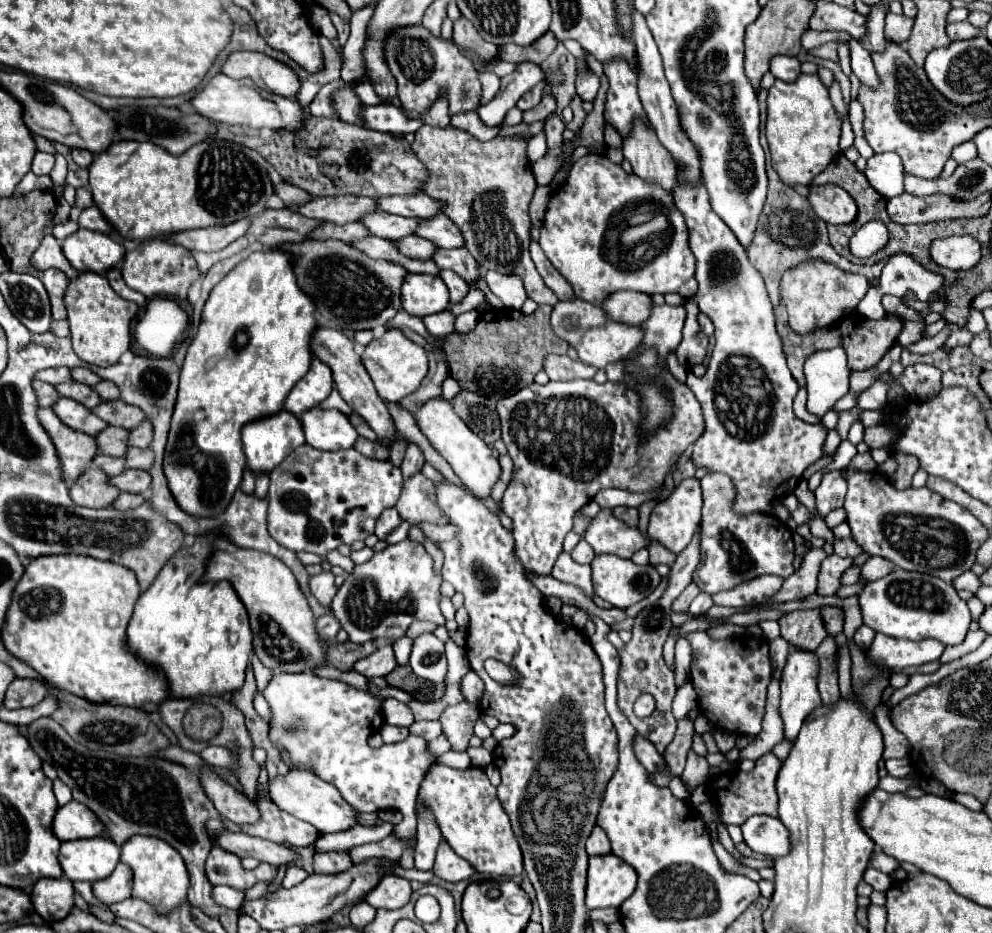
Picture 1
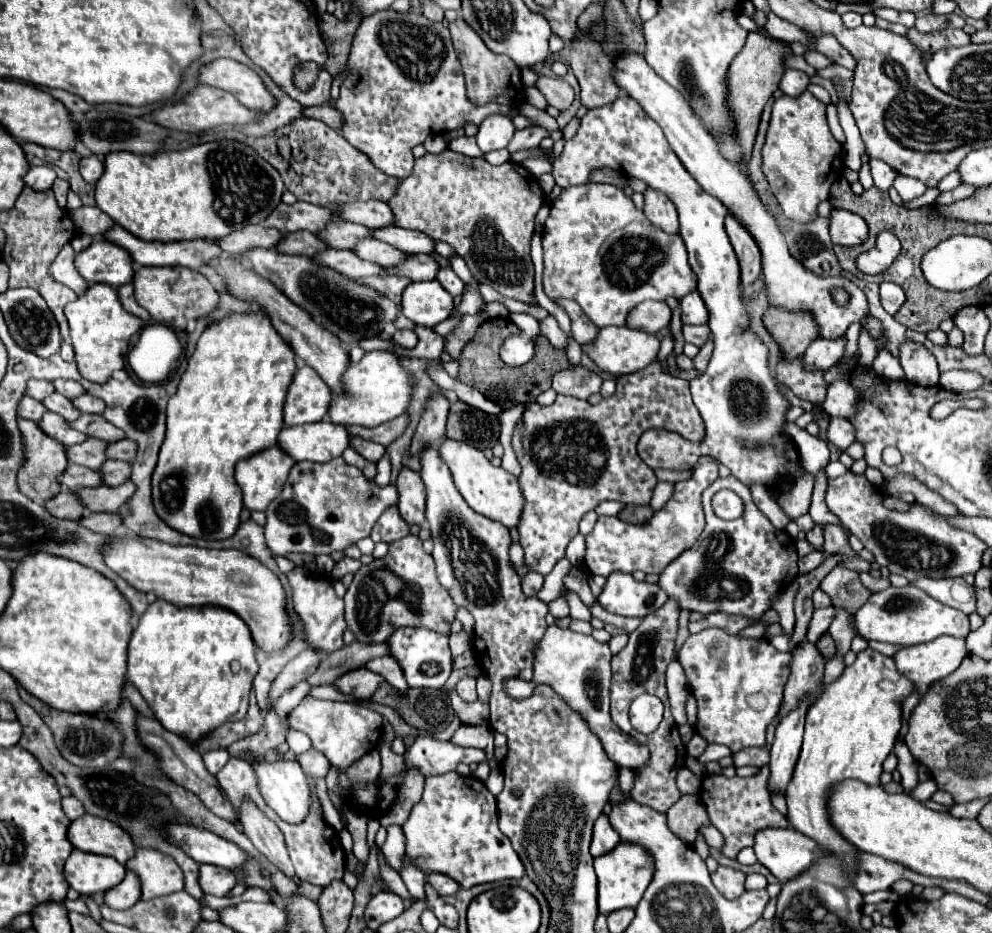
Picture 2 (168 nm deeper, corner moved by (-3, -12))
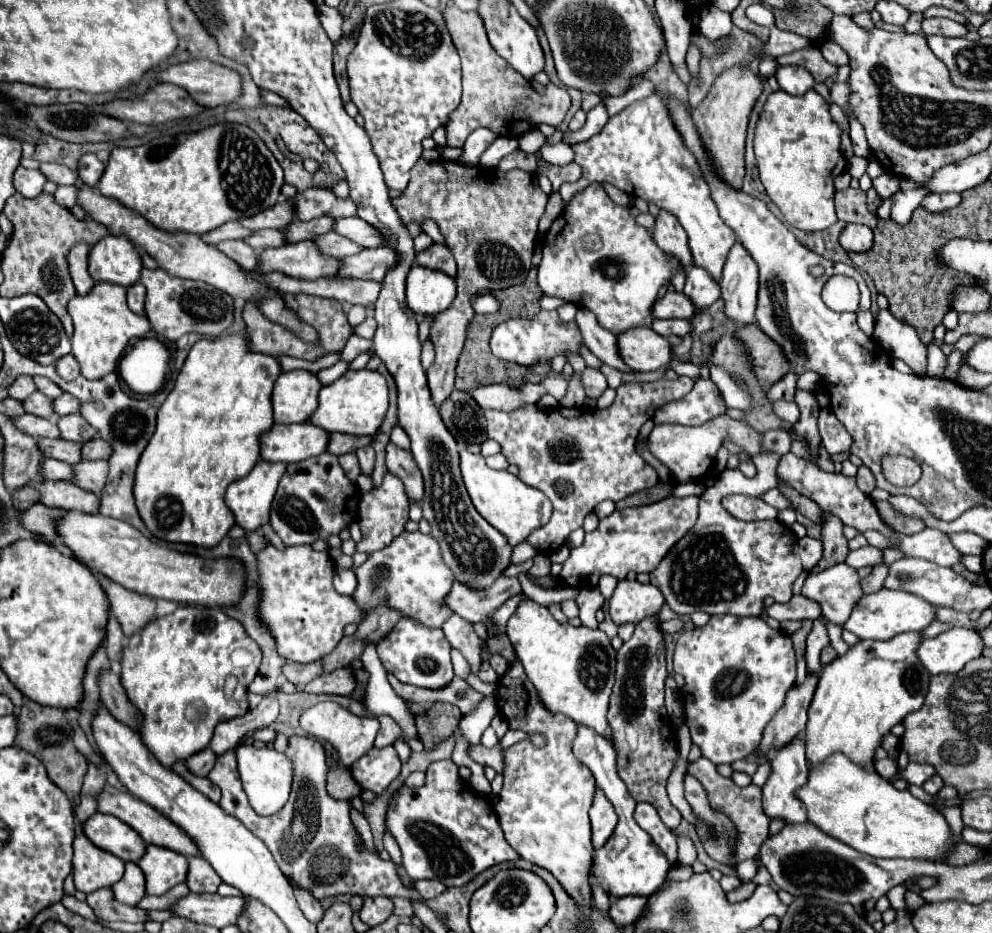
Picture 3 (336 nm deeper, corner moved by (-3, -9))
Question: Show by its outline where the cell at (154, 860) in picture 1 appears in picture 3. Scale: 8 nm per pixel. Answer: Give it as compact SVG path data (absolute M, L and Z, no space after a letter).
M149 845L137 865L147 879L147 895L163 895L187 879L187 857L165 847Z

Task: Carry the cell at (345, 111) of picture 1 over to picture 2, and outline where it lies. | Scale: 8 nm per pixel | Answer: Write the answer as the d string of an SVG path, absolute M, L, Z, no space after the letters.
M391 8L375 12L373 16L367 16L361 22L347 60L345 80L341 82L341 98L335 102L335 106L347 118L345 126L341 128L345 140L353 148L369 156L375 168L399 180L407 178L409 172L413 170L411 150L417 144L423 144L429 136L463 128L463 124L467 122L481 124L481 120L487 114L505 114L511 118L517 114L517 110L513 110L511 106L499 106L499 104L475 106L465 98L463 70L455 56L449 30L447 26L443 26L443 22L433 24L431 20L425 20L423 14L417 16L415 12L395 12Z

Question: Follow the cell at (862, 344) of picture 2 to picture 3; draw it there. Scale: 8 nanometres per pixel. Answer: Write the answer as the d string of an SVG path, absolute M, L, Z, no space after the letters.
M870 310L868 311L857 311L857 323L859 327L870 337L874 331L874 317Z

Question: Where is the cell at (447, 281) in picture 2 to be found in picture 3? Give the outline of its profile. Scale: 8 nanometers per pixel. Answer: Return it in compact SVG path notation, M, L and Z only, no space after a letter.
M433 245L431 249L417 253L415 263L421 267L427 267L427 269L433 269L433 271L441 271L449 277L457 275L457 265L455 265L453 253L445 245Z

